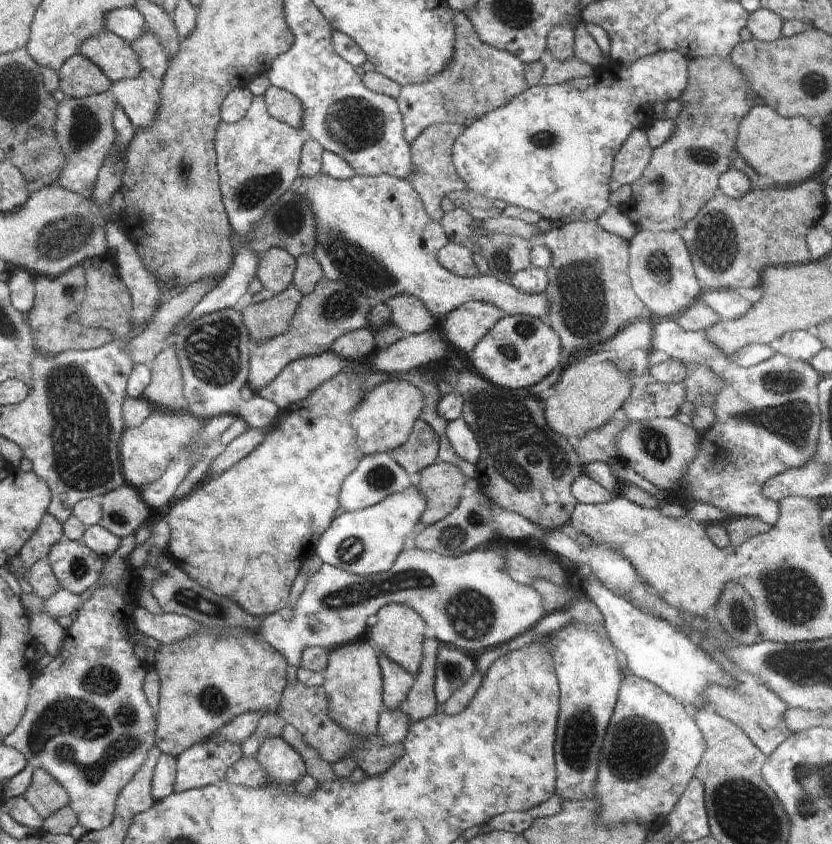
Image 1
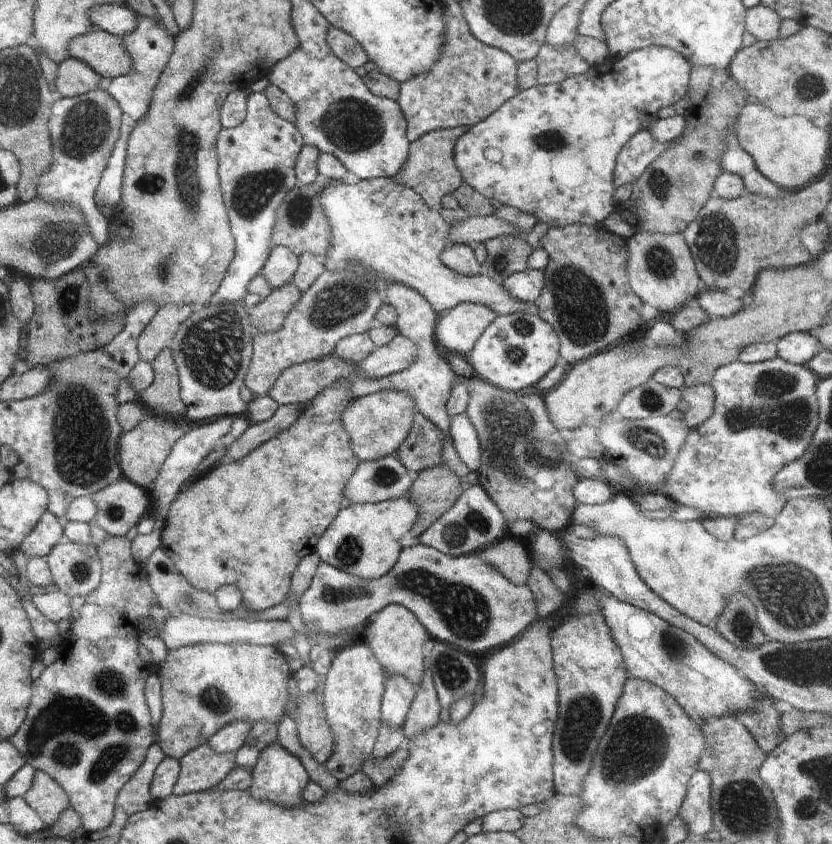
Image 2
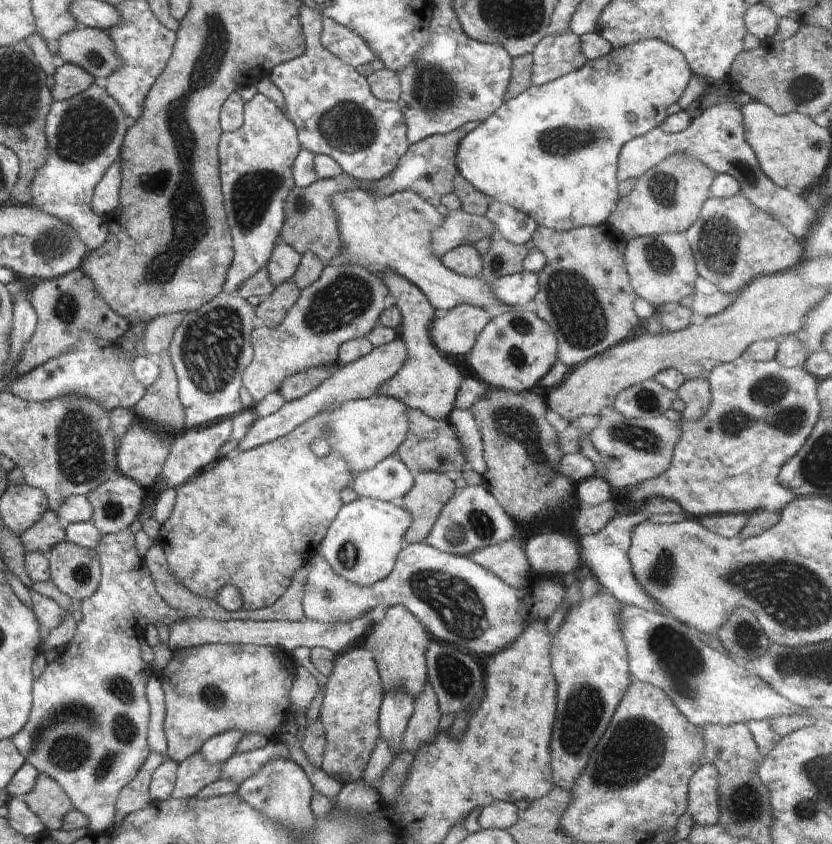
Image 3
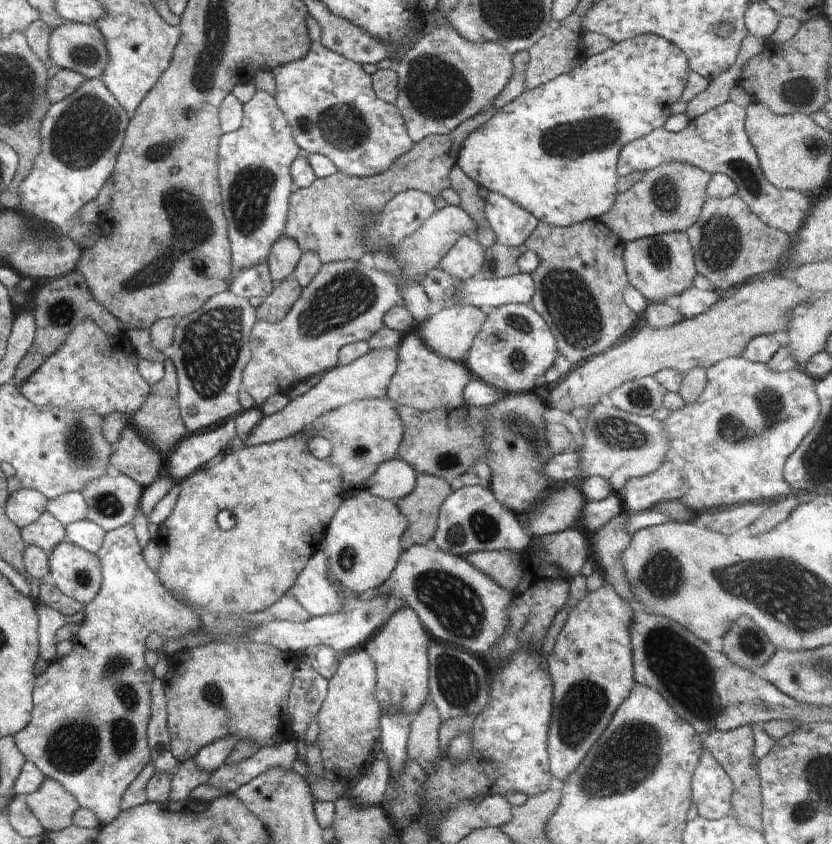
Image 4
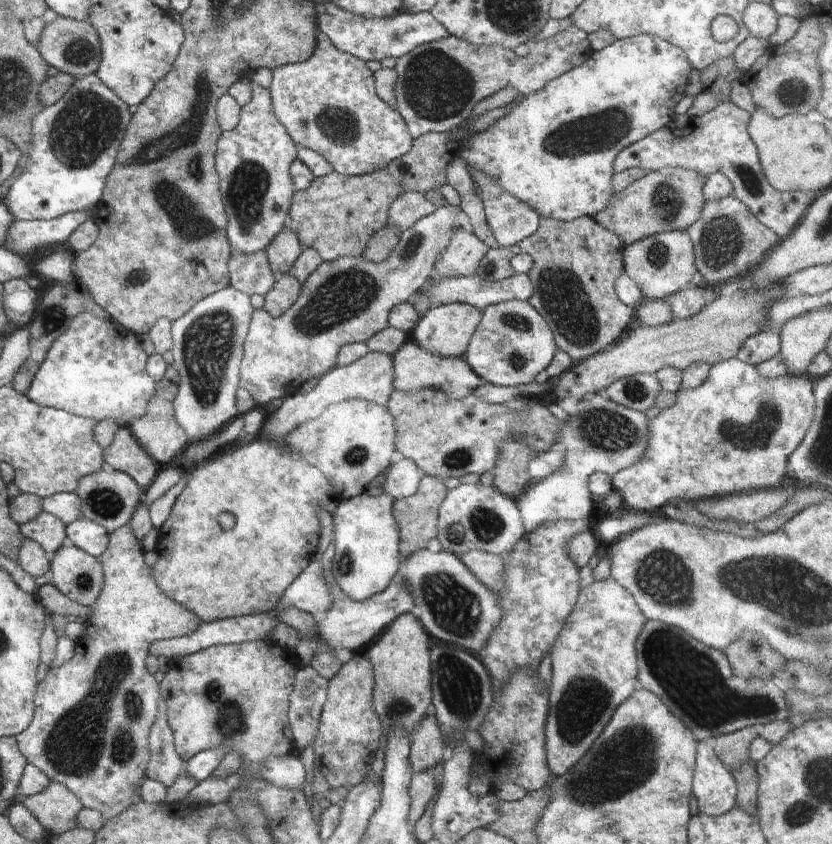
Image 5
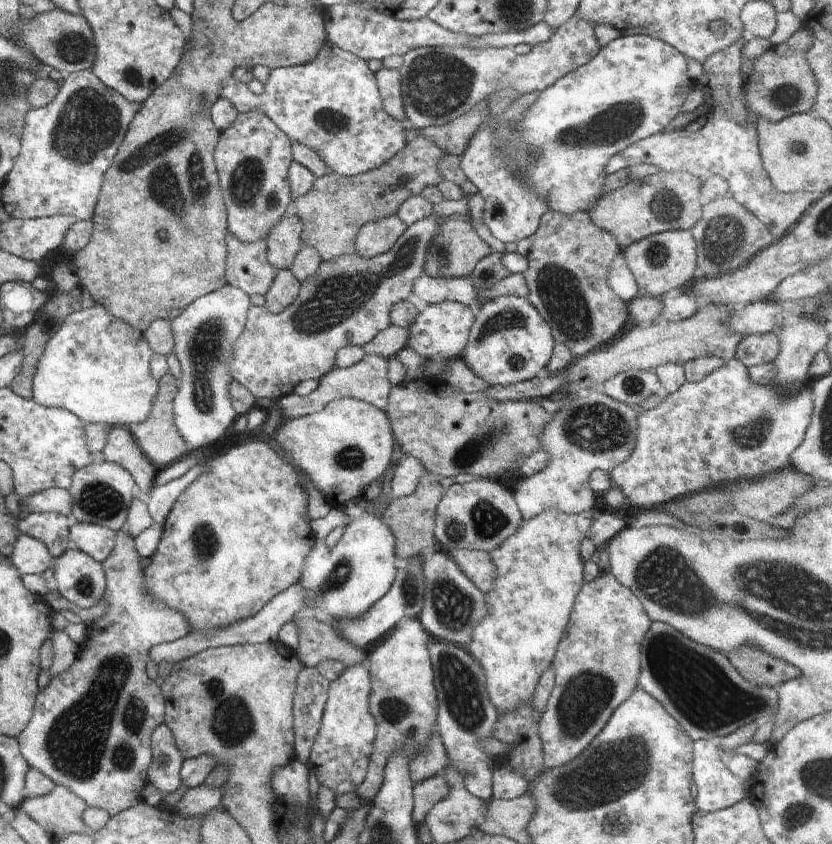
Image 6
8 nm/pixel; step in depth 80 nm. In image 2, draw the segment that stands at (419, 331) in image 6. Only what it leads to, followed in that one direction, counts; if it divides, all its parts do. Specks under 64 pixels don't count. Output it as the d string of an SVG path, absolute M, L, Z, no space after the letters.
M463 302L452 310L438 314L435 342L463 356L474 348L476 341L497 316L487 306Z

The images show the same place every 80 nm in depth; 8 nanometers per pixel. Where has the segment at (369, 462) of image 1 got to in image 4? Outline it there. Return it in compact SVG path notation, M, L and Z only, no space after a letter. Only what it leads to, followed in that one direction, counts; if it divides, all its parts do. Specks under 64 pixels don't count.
M394 457L381 462L377 471L359 486L359 490L392 501L395 498L409 495L416 486L417 476L418 474L410 463Z

